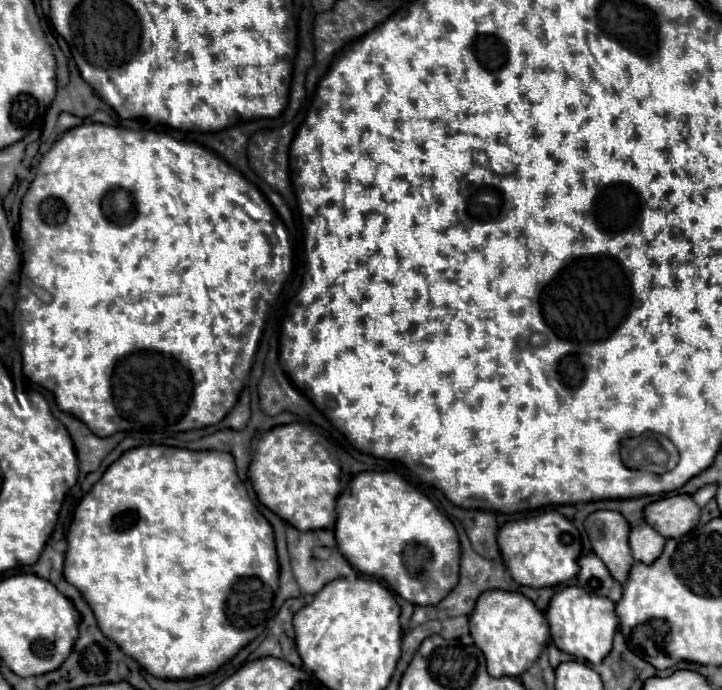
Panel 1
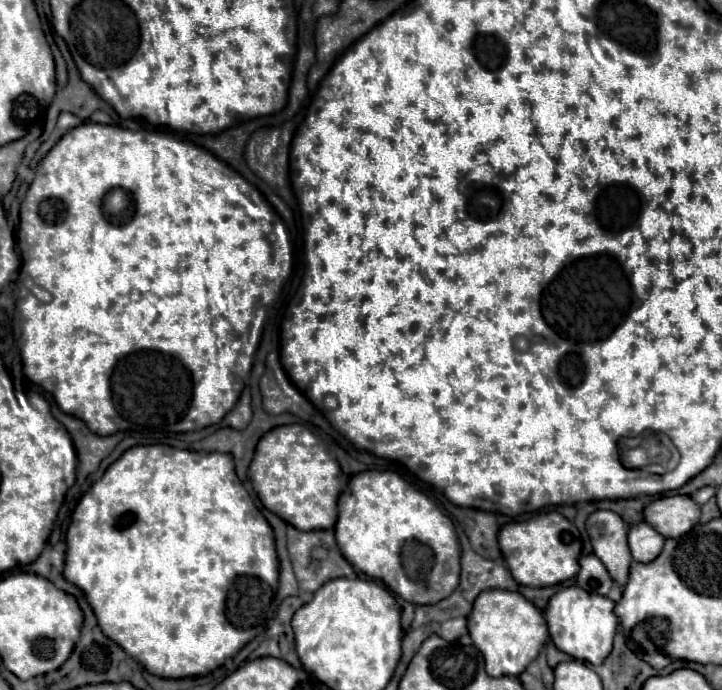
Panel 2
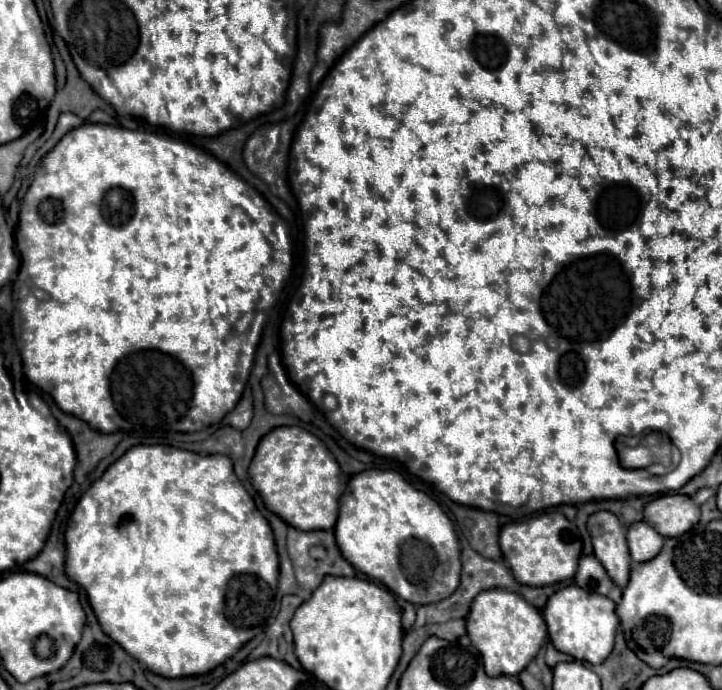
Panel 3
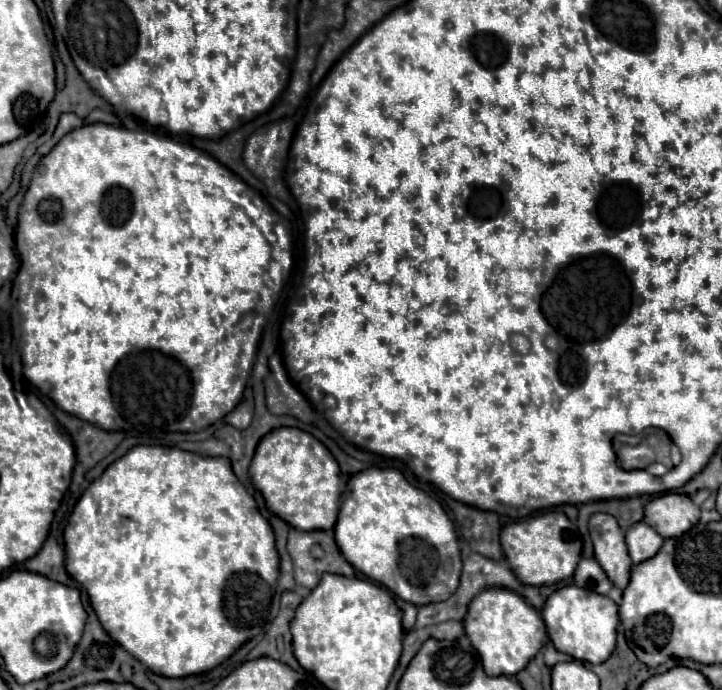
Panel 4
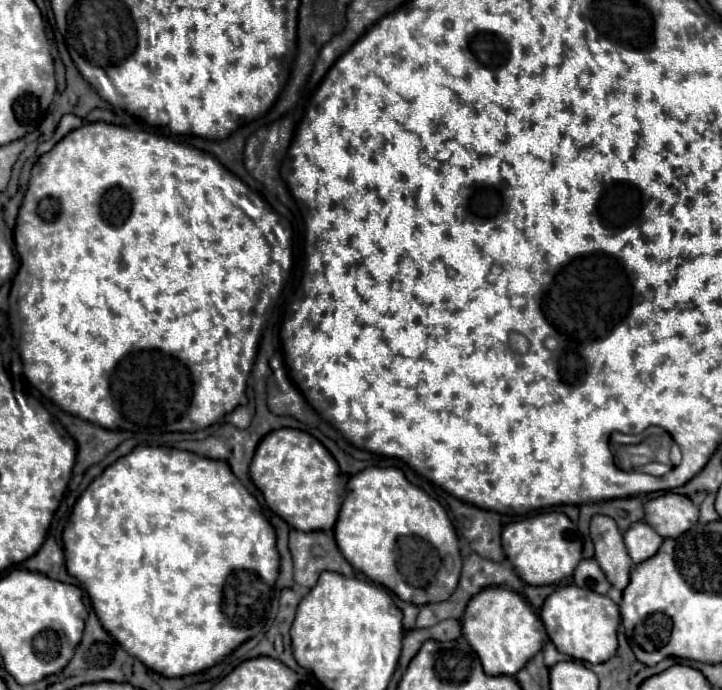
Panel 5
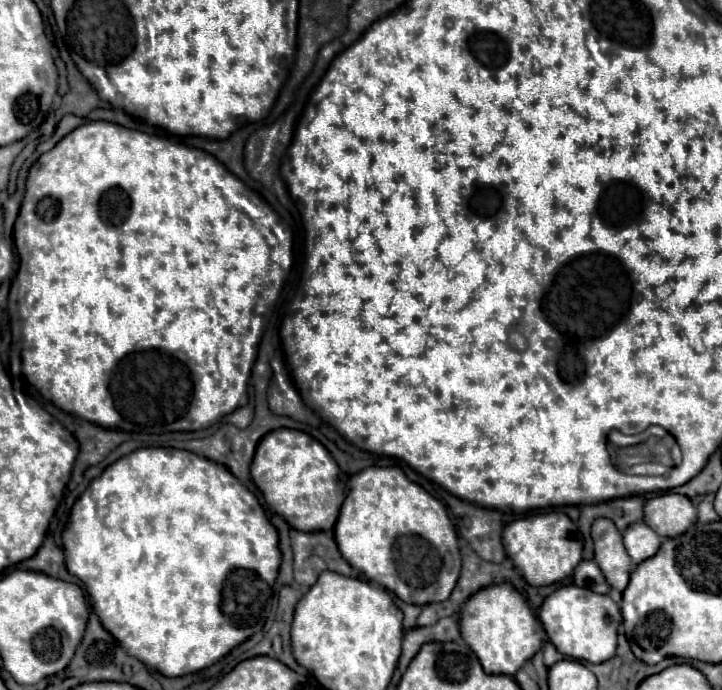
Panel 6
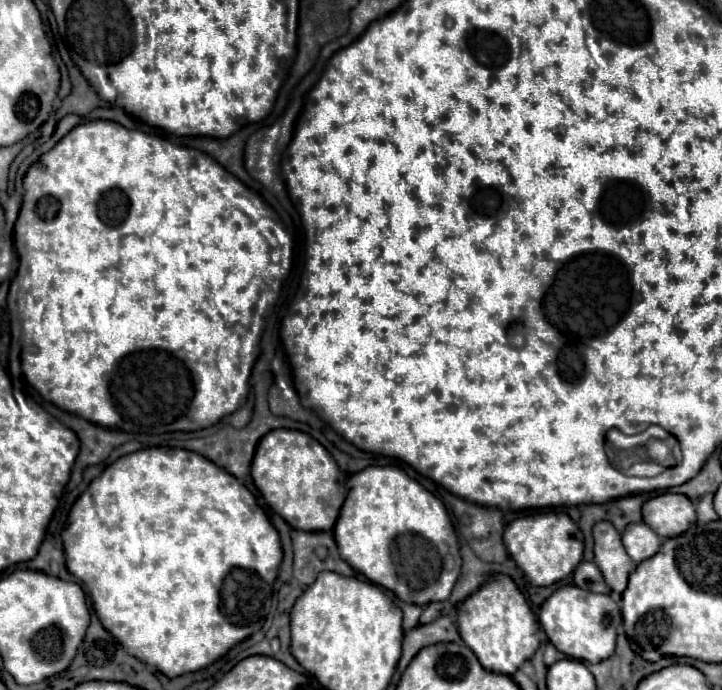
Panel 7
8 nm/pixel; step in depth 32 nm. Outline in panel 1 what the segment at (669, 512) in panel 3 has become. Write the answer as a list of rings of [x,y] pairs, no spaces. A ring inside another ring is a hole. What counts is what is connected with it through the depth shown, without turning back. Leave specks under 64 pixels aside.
[[[688,494],[660,498],[646,506],[646,522],[664,538],[680,538],[700,520],[700,506]]]

